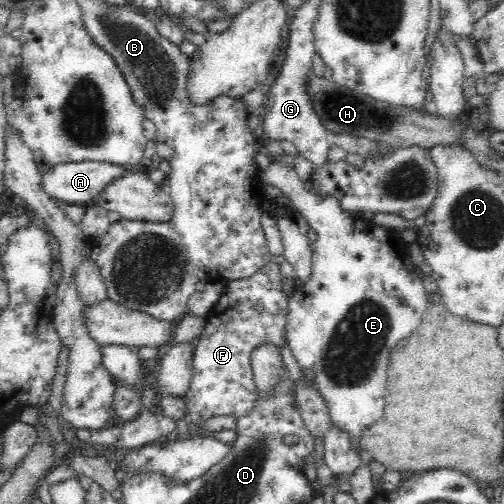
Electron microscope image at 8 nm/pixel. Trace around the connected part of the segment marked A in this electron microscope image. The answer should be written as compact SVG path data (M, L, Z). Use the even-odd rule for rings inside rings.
M80 161L70 162L68 164L58 164L50 168L49 172L42 173L41 188L45 194L50 195L56 201L64 201L70 204L89 205L93 203L101 191L112 184L118 178L124 177L132 172L134 168L126 168L120 165L103 163L100 161Z

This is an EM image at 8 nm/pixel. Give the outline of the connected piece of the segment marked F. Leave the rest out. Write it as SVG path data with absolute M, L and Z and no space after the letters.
M273 259L254 276L224 283L223 293L206 315L204 328L196 338L192 380L188 393L182 398L188 409L187 420L194 431L202 430L202 424L212 416L240 418L252 412L258 395L250 354L266 342L278 349L287 342L285 328L289 298L282 289L284 278L280 264Z

